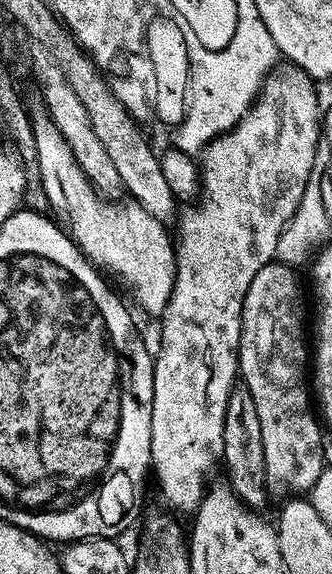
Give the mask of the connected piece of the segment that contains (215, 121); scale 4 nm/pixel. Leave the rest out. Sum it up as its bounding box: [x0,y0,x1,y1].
[177,20,280,156]

